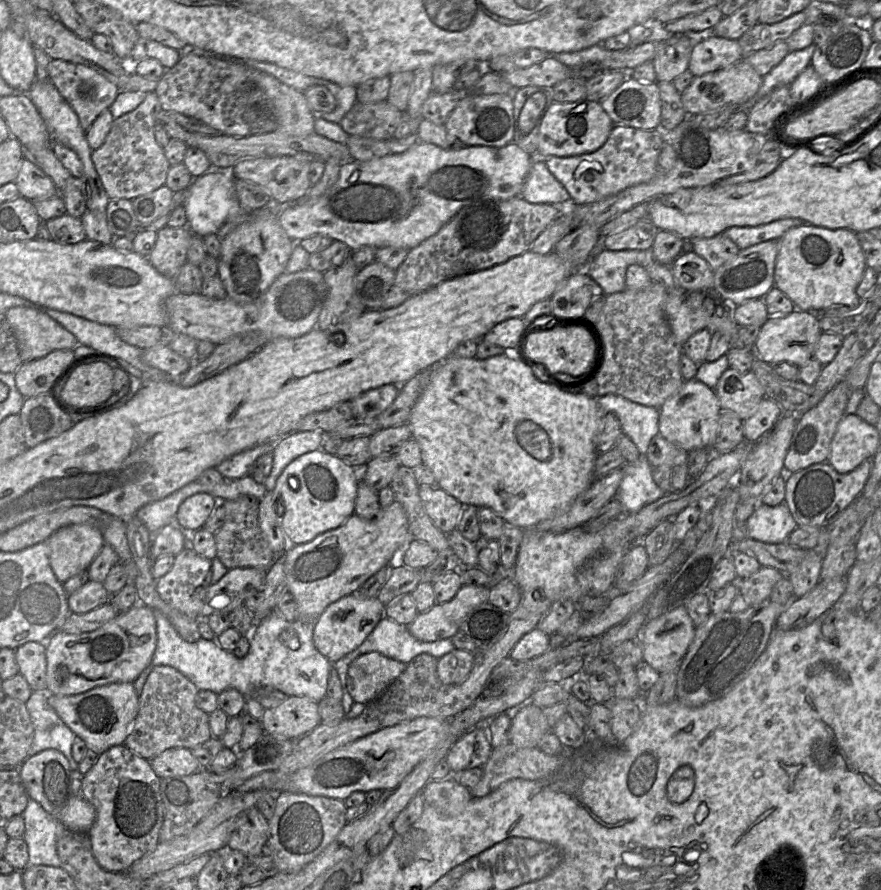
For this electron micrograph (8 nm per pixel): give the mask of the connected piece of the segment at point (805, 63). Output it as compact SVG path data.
M812 43L804 49L790 51L776 67L763 76L756 98L764 97L777 87L790 85L805 68L811 65L815 48L816 45Z

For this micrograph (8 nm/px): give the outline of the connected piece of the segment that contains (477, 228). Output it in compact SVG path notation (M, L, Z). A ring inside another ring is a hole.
M521 196L508 200L480 199L462 207L436 234L412 248L396 270L394 286L411 295L431 289L441 282L503 264L530 251L538 236L558 218L562 207L555 204L529 203Z

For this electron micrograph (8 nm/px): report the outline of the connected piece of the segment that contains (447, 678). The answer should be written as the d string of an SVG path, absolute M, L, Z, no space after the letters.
M454 649L438 659L438 678L445 685L459 685L468 677L473 663L474 653Z

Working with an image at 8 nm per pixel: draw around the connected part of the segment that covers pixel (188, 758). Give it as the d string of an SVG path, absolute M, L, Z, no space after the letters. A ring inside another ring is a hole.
M183 747L165 750L151 759L150 764L160 779L187 776L202 769L191 750Z

